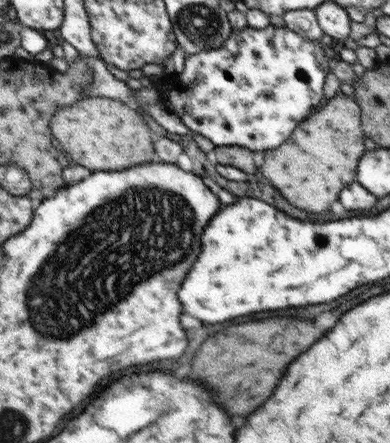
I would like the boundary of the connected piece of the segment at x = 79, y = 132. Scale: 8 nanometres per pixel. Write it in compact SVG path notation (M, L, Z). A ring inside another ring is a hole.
M102 96L80 98L74 104L58 109L50 119L50 128L53 138L62 144L68 156L88 170L130 168L130 164L156 160L150 130L140 113L134 110L135 107L121 100Z

